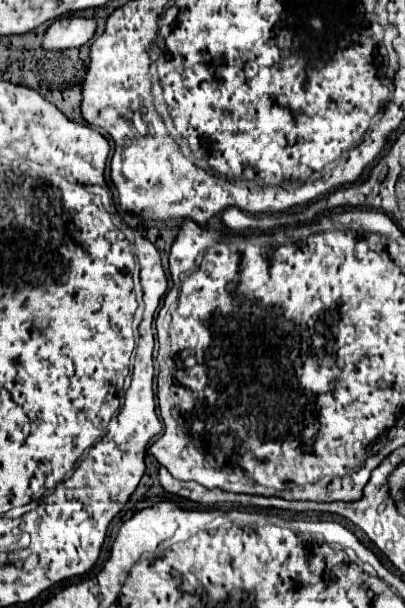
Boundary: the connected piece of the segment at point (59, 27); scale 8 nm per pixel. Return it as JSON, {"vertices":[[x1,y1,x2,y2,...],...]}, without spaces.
{"vertices":[[59,18,53,20,51,26,47,28,41,48,49,52,61,52,67,48,83,46,91,36,95,34,95,22,89,18]]}

